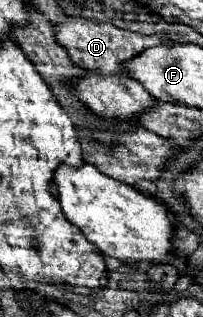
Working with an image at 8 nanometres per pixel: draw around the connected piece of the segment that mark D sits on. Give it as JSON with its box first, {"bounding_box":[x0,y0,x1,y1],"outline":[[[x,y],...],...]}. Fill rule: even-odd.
{"bounding_box":[53,16,169,74],"outline":[[[67,16],[65,20],[59,24],[53,24],[55,30],[55,38],[57,42],[61,42],[61,46],[65,46],[69,58],[73,58],[73,64],[81,66],[83,70],[97,70],[101,74],[127,74],[125,68],[121,66],[125,60],[137,56],[139,52],[157,46],[157,44],[169,44],[169,40],[165,38],[157,38],[157,36],[141,36],[129,30],[121,30],[113,24],[107,22],[97,22],[91,18],[75,18],[75,16]]]}

